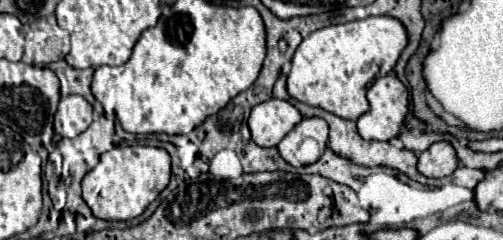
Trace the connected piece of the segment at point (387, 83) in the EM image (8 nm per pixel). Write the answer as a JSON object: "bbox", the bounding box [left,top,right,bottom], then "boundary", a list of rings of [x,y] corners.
{"bbox":[358,75,410,141],"boundary":[[[386,75],[376,79],[374,85],[368,89],[368,101],[370,101],[370,111],[358,119],[360,137],[366,141],[390,141],[398,137],[402,127],[406,127],[406,115],[410,111],[408,89],[400,83],[400,79],[396,75]]]}

